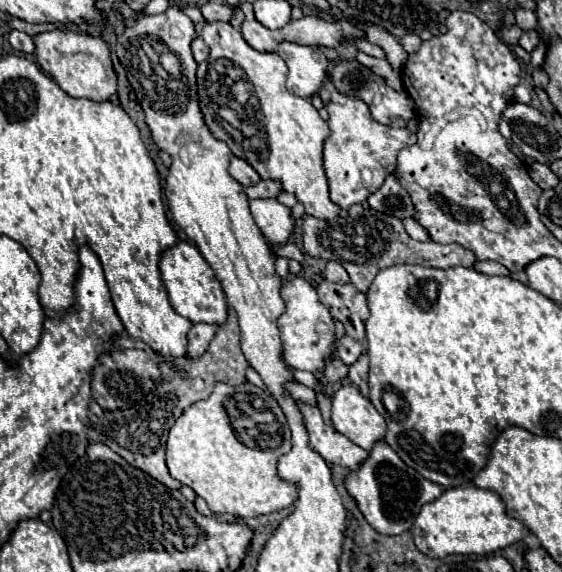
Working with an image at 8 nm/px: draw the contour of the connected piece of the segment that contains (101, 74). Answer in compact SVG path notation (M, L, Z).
M50 30L34 36L36 44L36 60L46 74L72 98L88 98L94 102L118 102L118 80L112 66L108 44L100 36L90 36L84 32L70 32L70 30Z

